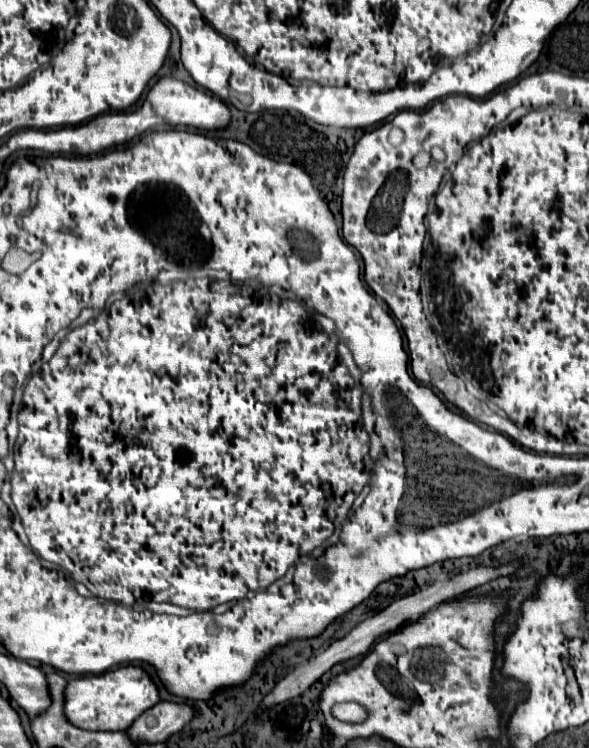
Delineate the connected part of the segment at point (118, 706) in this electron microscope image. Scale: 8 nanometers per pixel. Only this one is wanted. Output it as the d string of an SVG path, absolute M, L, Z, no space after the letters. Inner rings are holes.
M122 666L98 676L70 678L64 688L64 716L82 730L116 732L126 730L144 710L158 704L158 688L140 666Z

